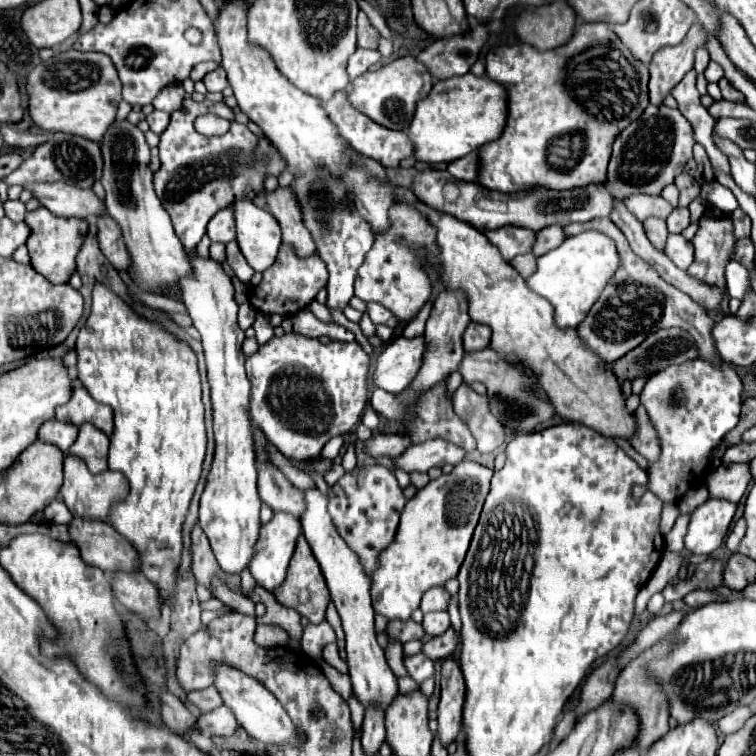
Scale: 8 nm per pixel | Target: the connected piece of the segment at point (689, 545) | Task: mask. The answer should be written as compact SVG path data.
M708 499L690 515L684 547L692 555L710 555L712 551L716 551L730 529L734 513L734 503L722 499Z

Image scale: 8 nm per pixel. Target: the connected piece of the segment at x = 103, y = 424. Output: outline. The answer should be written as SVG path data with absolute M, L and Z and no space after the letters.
M76 385L72 389L72 397L66 405L56 409L56 419L58 421L68 421L72 425L82 425L82 423L92 423L106 435L112 435L112 409L108 405L102 405L90 397L90 393L82 387Z

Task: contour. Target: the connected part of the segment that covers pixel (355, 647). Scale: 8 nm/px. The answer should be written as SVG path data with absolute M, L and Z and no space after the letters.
M318 487L304 491L306 511L302 513L302 531L306 541L312 547L312 553L324 573L324 579L328 583L332 601L336 603L336 609L342 617L342 627L346 633L346 663L350 669L350 681L354 695L358 701L368 707L374 705L378 709L388 709L394 697L398 697L398 681L394 673L390 671L382 647L376 643L376 631L374 631L374 609L370 599L370 579L362 563L358 561L358 555L342 541L340 533L336 531L332 517L328 513L328 497L318 491Z

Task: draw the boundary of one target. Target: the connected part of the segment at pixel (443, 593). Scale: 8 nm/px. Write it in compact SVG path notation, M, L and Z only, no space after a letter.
M434 587L424 593L420 609L422 609L422 613L448 611L448 601L450 601L450 593L444 587Z

